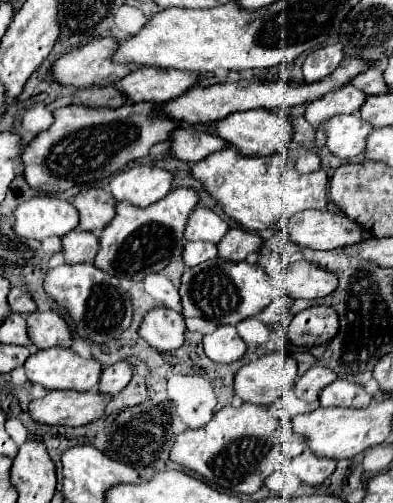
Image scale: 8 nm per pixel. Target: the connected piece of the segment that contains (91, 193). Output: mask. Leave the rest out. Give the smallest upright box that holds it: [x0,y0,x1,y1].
[73,187,113,231]

